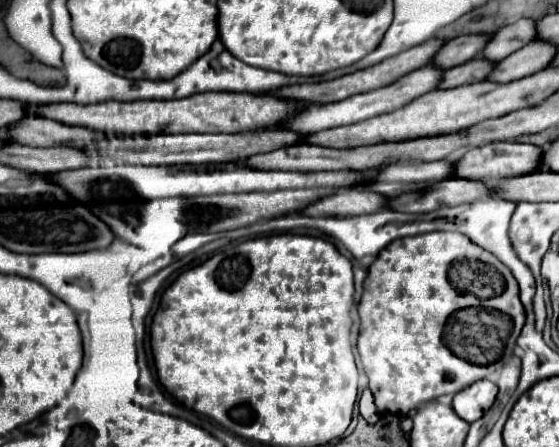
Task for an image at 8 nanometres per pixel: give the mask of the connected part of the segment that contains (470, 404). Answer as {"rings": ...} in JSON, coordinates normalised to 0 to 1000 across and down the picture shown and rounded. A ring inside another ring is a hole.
{"rings":[[[864,848],[821,875],[810,893],[810,915],[825,937],[832,937],[835,946],[846,946],[850,937],[860,937],[871,924],[886,888],[889,888],[889,861]]]}

